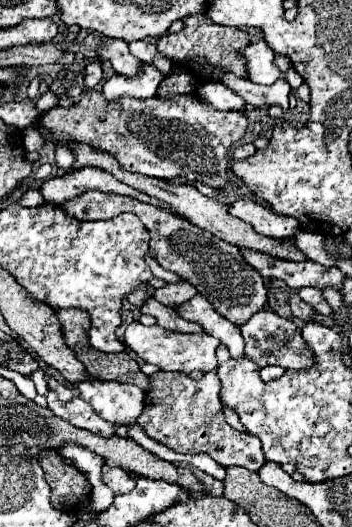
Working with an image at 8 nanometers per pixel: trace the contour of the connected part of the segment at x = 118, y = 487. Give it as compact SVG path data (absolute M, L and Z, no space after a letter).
M108 465L106 469L102 469L102 481L114 491L114 495L122 495L134 489L136 481L130 477L130 473L126 473L124 469L116 467L116 465Z

